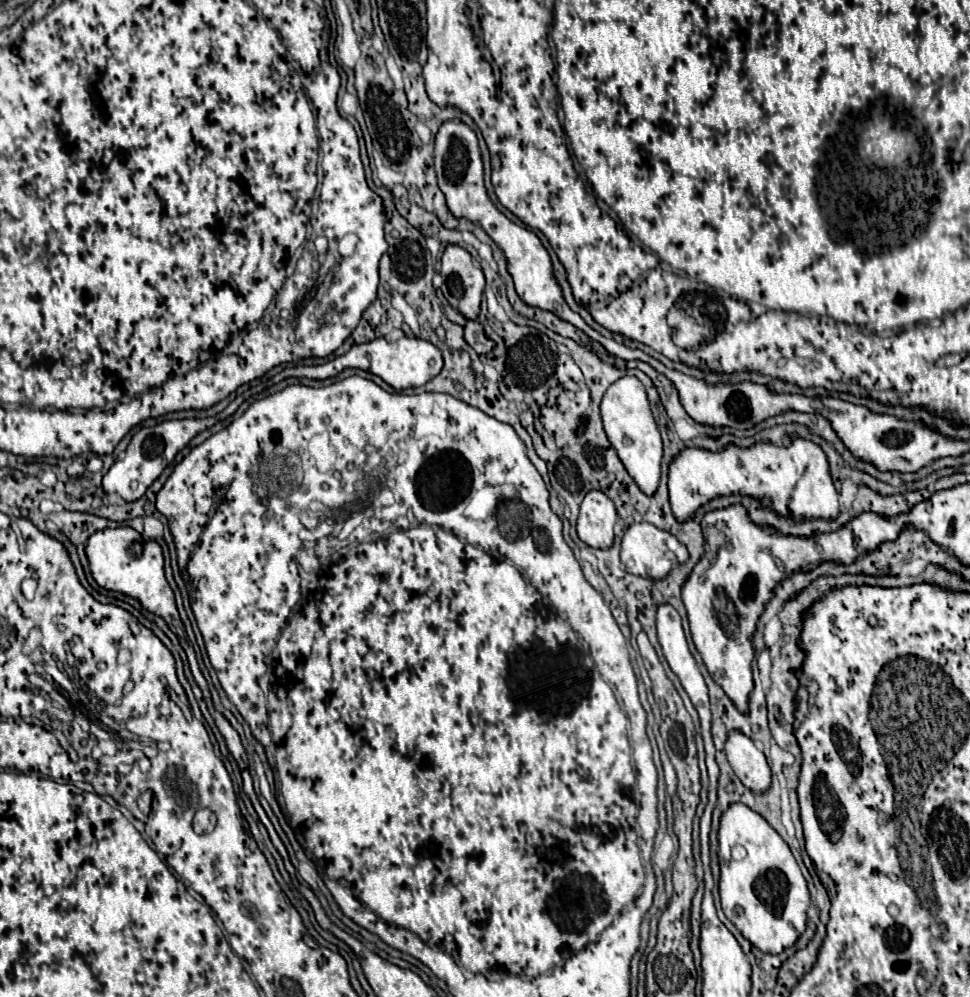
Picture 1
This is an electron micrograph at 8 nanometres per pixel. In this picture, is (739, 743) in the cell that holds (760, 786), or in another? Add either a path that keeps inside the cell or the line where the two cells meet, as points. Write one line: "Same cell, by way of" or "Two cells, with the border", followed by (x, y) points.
Same cell, by way of (753, 763)

